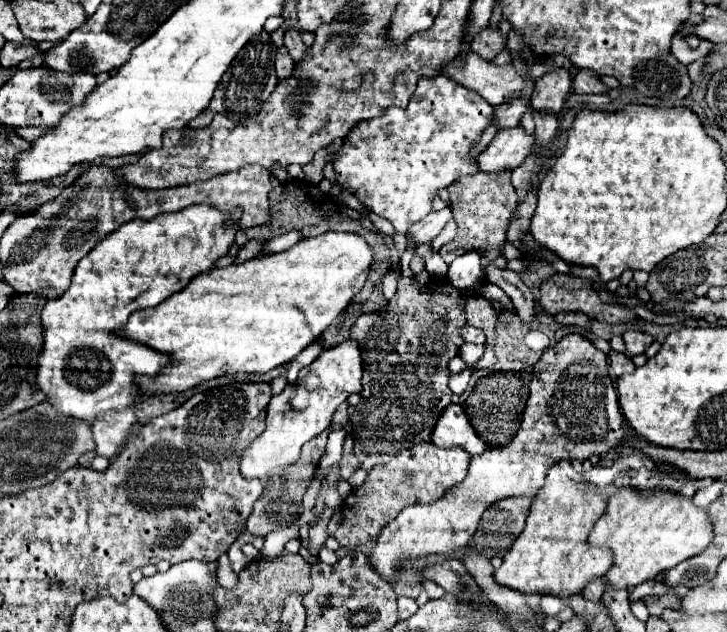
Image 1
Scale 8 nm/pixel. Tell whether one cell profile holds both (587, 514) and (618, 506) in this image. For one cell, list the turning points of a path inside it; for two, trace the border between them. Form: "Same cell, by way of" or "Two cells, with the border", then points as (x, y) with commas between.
Two cells, with the border (605, 576), (613, 567), (613, 550), (591, 545), (588, 538), (595, 523), (605, 514), (608, 497)

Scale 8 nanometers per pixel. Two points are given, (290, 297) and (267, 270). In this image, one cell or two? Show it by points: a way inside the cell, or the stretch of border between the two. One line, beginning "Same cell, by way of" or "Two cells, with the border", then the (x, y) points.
Same cell, by way of (281, 291)

